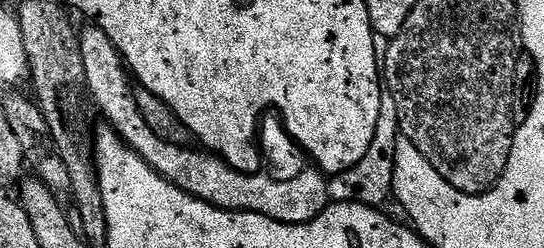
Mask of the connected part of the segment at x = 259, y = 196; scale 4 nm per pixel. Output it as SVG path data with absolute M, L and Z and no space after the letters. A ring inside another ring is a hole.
M95 27L79 34L80 54L84 68L84 85L87 96L100 108L107 124L123 139L124 144L131 147L152 170L162 175L170 183L174 183L182 191L194 195L199 201L217 205L220 209L231 209L238 213L261 213L275 221L285 221L288 225L301 225L309 219L317 217L330 203L328 195L329 178L310 160L307 153L296 157L301 148L295 145L292 149L292 181L304 181L304 189L296 193L296 189L284 189L284 177L276 177L266 167L259 173L240 173L231 169L221 157L203 148L171 145L166 139L158 139L150 127L142 119L136 106L133 90L128 90L130 73L126 68L123 57L110 43L106 31Z

